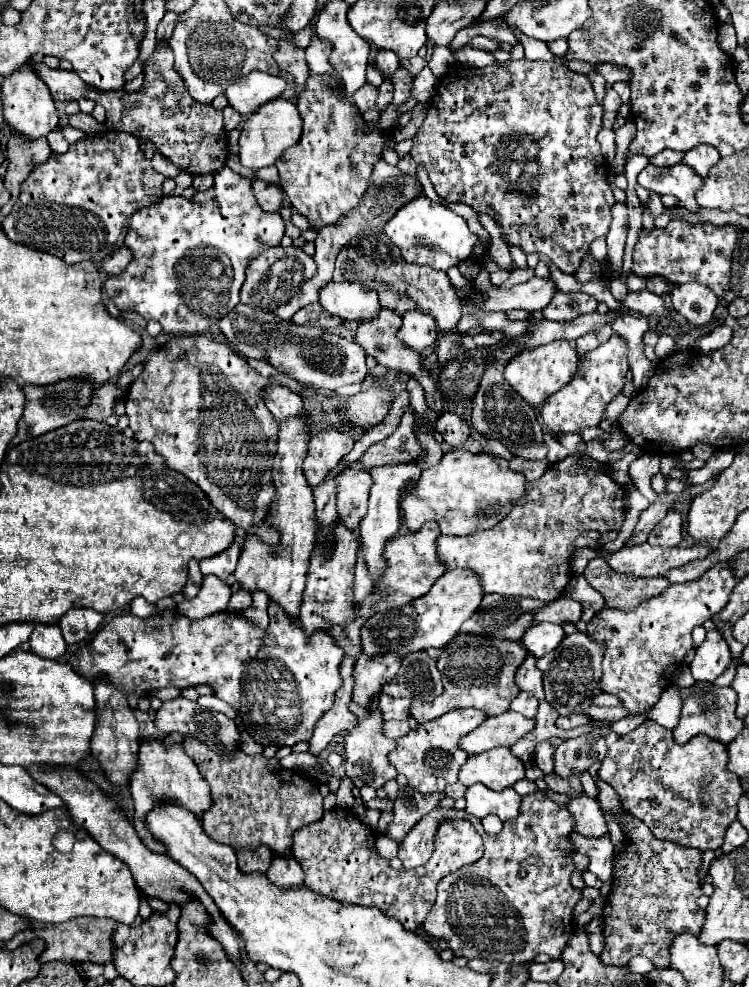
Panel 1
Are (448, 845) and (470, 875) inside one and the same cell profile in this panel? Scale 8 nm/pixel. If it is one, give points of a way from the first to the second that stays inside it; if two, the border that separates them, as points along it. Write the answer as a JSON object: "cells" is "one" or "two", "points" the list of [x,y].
{"cells":"two","points":[[484,847],[483,856],[480,857],[480,860],[477,860],[474,864],[459,868],[458,871],[452,874],[447,874],[440,881]]}

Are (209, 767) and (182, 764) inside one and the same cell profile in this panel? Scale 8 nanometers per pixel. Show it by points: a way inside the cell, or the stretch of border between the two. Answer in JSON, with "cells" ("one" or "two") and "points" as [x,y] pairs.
{"cells":"two","points":[[182,743],[188,755],[197,765],[201,776],[210,786],[212,804],[203,812],[202,819],[200,819]]}

